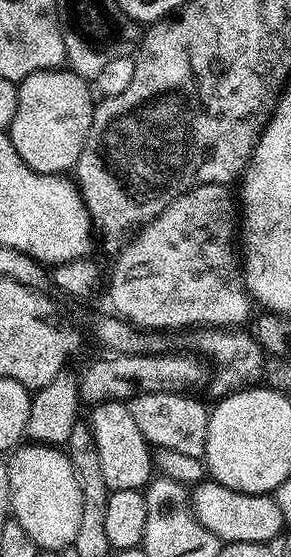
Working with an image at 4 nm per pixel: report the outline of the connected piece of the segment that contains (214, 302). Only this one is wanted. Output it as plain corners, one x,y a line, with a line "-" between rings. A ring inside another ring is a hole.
214,183
213,185
201,185
200,187
194,187
192,191
187,191
184,195
178,195
177,198
173,201
173,205
169,205
165,208
165,210
160,213
155,220
151,223
147,223
144,227
140,227
137,234
134,236
135,239
132,241
131,244
128,245
127,248
124,249
123,252
119,255
119,260
115,263
115,268
111,271
111,307
116,316
122,319
124,323
130,325
132,328
135,327
144,327
147,331
179,331
182,327
195,327
194,329
235,329
238,328
240,325
243,325
243,322
250,320
253,315
253,310
251,311
251,307
253,308
253,300
248,292
247,289
247,281
245,278
245,271
244,268
241,266
241,255
240,252
237,250
237,232
240,230
241,227
241,211
240,208
237,206
237,195
231,192
232,188
225,183

